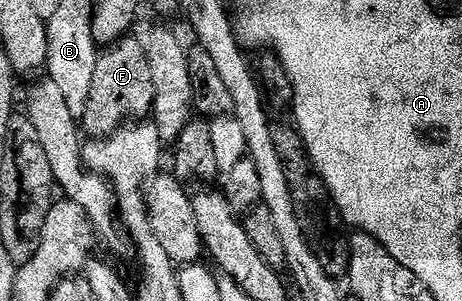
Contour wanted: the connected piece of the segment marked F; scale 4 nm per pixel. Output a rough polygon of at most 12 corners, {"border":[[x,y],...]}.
{"border":[[122,37],[98,56],[79,118],[108,139],[153,112],[147,51]]}

